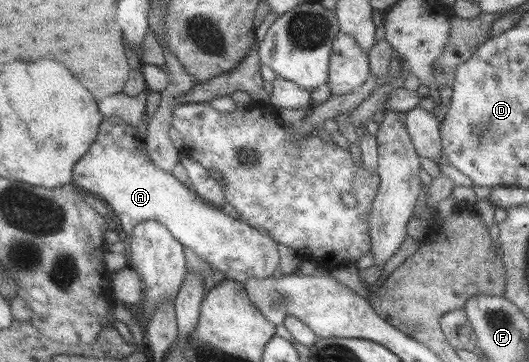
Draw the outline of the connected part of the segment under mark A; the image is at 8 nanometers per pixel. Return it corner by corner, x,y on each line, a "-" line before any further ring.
103,120
99,124
98,136
89,149
81,155
71,169
71,183
85,193
99,195
113,209
120,221
122,231
131,233
131,228
143,220
155,220
169,230
173,237
184,247
189,247
197,258
219,270
225,279
245,282
247,279
266,279
277,269
279,254
277,244
266,232
251,227
241,219
234,219
223,213
220,207
206,202
187,186
179,182
172,172
163,171
149,159
145,143
145,133
139,133
127,123
116,123

